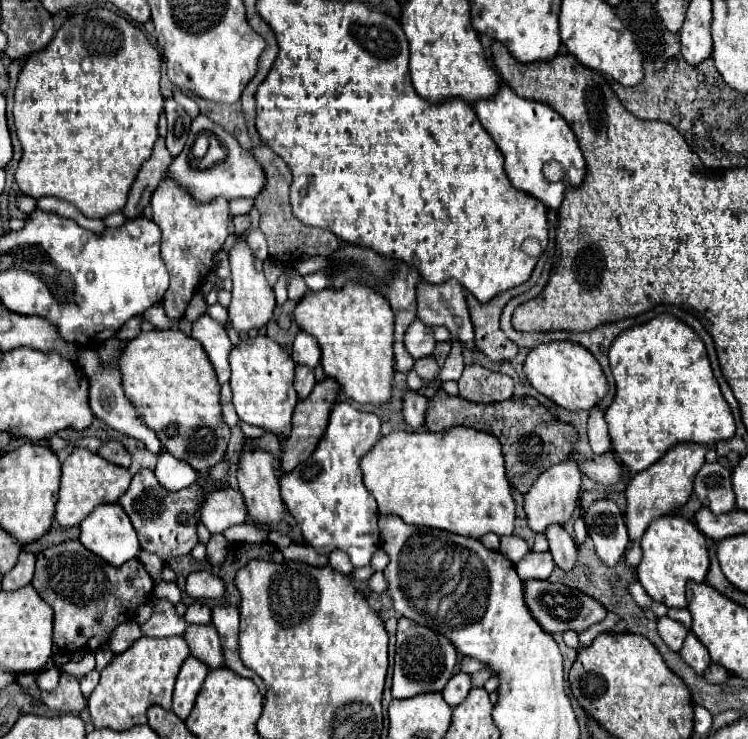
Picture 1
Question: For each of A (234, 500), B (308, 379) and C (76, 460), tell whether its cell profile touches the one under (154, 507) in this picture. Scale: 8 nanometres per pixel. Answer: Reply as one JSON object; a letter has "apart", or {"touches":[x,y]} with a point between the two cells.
{"A":{"touches":[199,506]},"B":"apart","C":{"touches":[126,489]}}

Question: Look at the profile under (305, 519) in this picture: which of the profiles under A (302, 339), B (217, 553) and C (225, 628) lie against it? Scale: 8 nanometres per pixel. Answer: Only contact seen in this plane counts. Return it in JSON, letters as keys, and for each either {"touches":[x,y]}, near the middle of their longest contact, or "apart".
{"A":"apart","B":"apart","C":"apart"}

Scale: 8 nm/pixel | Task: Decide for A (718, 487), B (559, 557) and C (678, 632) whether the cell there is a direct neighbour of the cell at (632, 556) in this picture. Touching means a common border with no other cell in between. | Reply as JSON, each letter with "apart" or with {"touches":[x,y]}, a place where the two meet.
{"A":{"touches":[695,476]},"B":"apart","C":"apart"}

